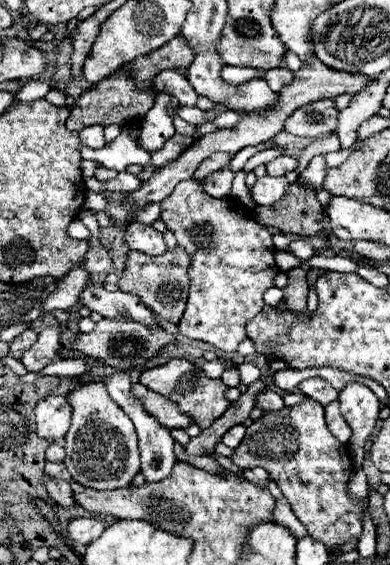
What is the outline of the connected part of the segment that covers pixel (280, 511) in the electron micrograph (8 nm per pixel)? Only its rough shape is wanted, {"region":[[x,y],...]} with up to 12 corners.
{"region":[[273,479],[267,489],[275,499],[273,521],[291,529],[297,539],[307,535]]}

